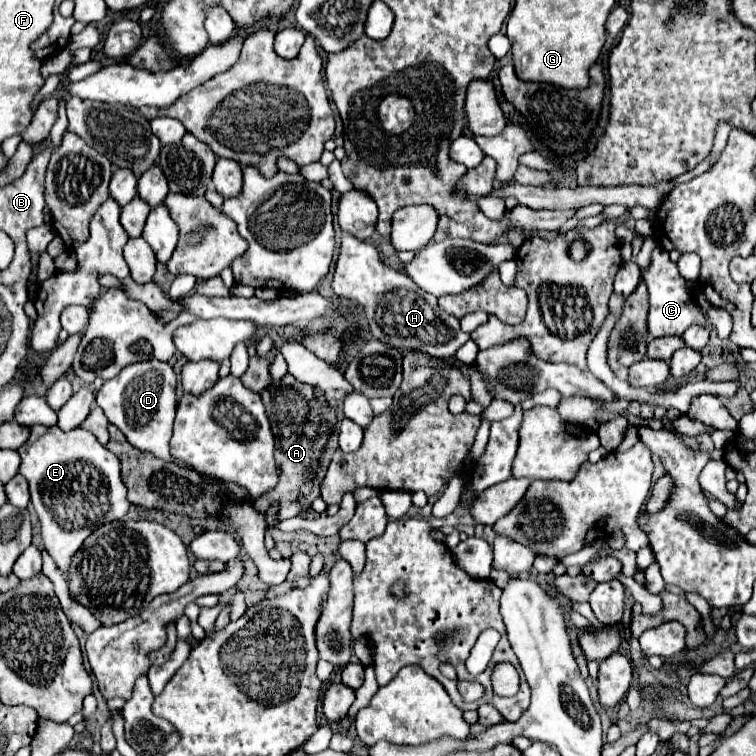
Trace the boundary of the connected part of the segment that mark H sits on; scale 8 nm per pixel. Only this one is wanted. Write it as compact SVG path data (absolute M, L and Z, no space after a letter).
M342 234L340 254L332 278L332 290L338 298L362 306L372 336L378 342L406 352L422 352L430 358L452 358L452 354L470 338L462 332L460 320L446 314L432 294L426 294L406 274L382 264L376 248L350 234Z

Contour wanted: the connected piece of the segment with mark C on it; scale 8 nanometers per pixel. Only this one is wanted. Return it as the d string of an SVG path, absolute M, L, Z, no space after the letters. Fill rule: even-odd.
M656 244L652 256L650 256L650 266L642 272L642 280L648 286L650 292L650 314L648 314L648 332L652 338L658 336L668 336L668 334L682 334L688 326L692 324L702 324L706 326L704 314L698 312L694 296L684 288L684 278L680 276L676 264L668 258L668 252Z

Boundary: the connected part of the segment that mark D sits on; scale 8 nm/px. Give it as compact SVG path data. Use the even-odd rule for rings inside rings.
M146 360L126 366L118 378L104 382L96 394L96 404L104 410L106 418L124 432L132 446L152 452L162 460L174 460L168 452L168 440L176 416L176 372L168 362Z

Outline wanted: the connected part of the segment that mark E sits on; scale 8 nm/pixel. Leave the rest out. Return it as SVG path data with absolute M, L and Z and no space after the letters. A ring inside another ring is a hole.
M48 426L36 440L30 436L18 454L22 458L20 474L30 484L32 504L42 524L46 552L54 558L66 582L70 582L70 562L82 542L98 526L120 520L130 508L126 486L120 478L120 462L88 430L74 428L64 432L60 426Z

